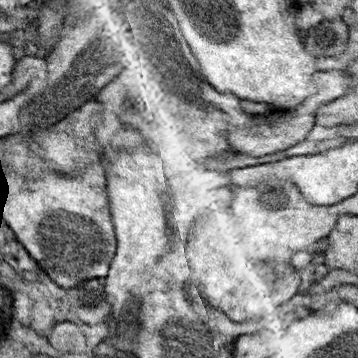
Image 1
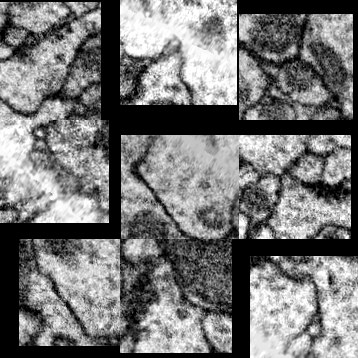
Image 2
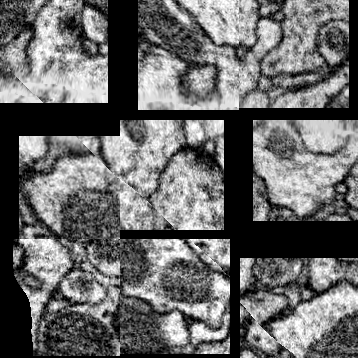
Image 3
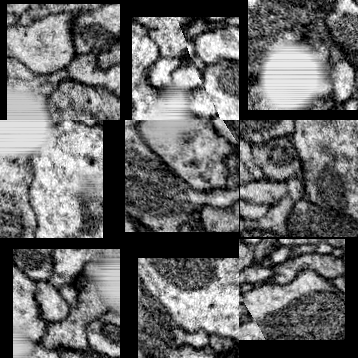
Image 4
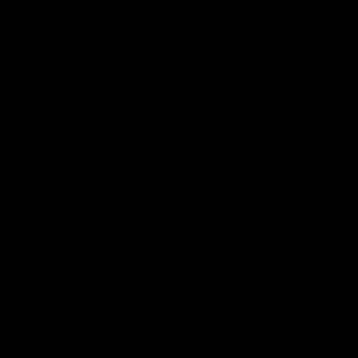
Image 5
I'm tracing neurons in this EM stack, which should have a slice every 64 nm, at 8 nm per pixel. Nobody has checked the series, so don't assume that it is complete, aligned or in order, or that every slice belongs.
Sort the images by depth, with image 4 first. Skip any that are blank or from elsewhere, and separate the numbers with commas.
4, 1, 3, 2

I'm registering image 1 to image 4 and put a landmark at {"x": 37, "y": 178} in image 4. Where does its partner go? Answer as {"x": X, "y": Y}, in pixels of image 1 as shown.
{"x": 120, "y": 209}

